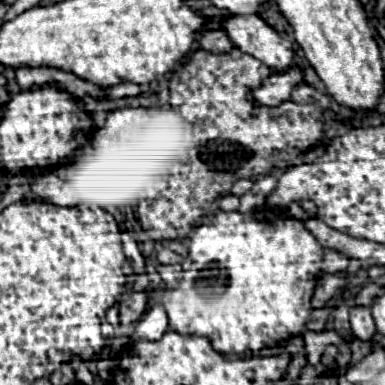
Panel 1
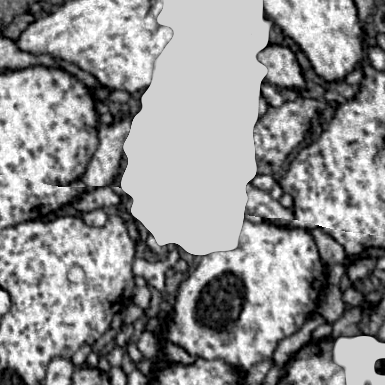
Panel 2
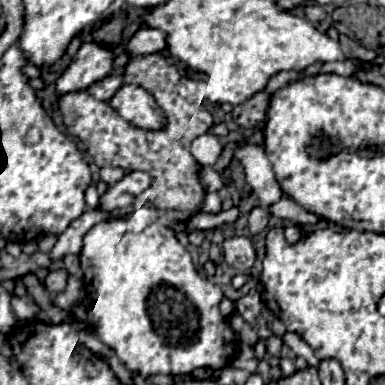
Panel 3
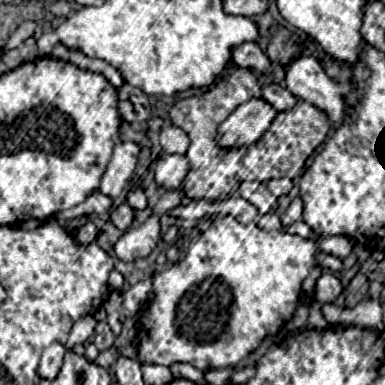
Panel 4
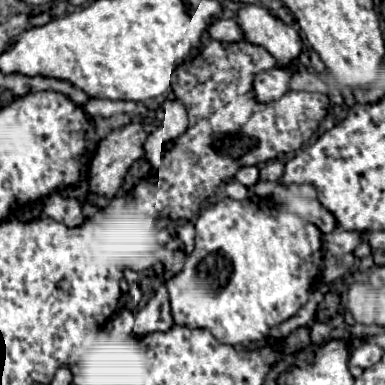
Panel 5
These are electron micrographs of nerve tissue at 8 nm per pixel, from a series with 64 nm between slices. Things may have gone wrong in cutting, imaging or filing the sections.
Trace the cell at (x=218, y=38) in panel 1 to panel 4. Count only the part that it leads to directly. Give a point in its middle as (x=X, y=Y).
(x=248, y=55)

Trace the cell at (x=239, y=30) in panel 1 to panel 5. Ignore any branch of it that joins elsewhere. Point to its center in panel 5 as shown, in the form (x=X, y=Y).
(x=261, y=29)

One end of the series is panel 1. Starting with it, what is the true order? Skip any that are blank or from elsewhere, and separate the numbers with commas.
1, 5, 2, 3, 4

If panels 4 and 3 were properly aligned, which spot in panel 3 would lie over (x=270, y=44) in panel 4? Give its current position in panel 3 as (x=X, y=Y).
(x=119, y=34)

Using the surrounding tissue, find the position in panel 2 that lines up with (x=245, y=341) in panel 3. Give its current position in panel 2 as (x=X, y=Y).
(x=147, y=333)

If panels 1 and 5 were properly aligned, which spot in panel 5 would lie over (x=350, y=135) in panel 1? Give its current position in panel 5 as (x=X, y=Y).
(x=353, y=122)

